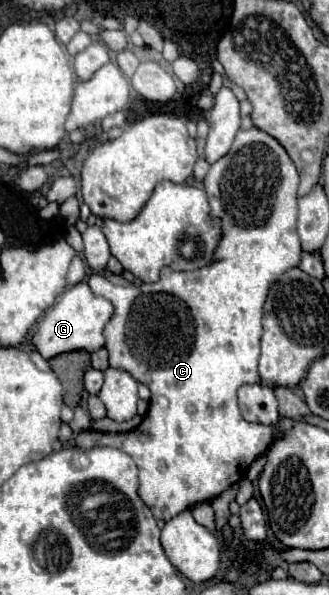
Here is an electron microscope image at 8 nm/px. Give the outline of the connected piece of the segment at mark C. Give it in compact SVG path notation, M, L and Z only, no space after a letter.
M251 127L247 131L239 131L231 151L221 157L217 163L211 165L203 187L207 191L209 203L211 203L211 215L221 219L221 227L223 227L223 235L219 241L219 247L215 249L215 255L233 255L227 259L217 259L213 263L209 263L207 267L199 267L195 271L171 271L169 267L163 267L161 271L161 279L157 283L143 283L139 287L129 285L129 287L119 287L109 283L103 275L91 275L89 277L89 287L91 291L95 291L95 295L103 295L105 299L109 299L115 307L113 317L109 319L107 327L103 329L105 335L105 349L109 351L109 363L115 369L125 369L129 371L137 381L147 383L151 389L151 401L149 401L149 411L143 417L141 425L129 433L99 433L99 431L83 431L75 437L77 447L81 449L93 449L93 447L115 447L125 451L127 455L131 455L131 459L135 459L135 465L139 467L139 497L143 499L143 503L151 509L151 513L155 515L155 519L163 519L169 521L175 515L195 507L197 503L203 503L207 499L215 499L219 493L223 493L227 487L231 487L233 483L237 483L239 479L245 477L245 469L263 453L267 453L267 449L271 447L273 439L275 439L275 429L267 427L267 425L251 425L241 417L241 411L237 407L237 389L239 385L245 383L257 383L259 381L259 371L257 371L257 363L259 363L259 339L261 339L261 317L263 317L263 305L265 305L265 297L267 291L271 287L271 283L283 275L283 271L295 267L299 263L301 257L301 245L299 245L299 237L297 237L297 229L295 229L295 219L297 219L297 185L299 185L299 175L297 169L293 165L293 161L289 159L287 151L267 133L259 131L257 127Z

